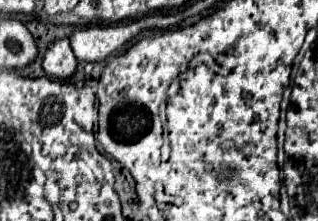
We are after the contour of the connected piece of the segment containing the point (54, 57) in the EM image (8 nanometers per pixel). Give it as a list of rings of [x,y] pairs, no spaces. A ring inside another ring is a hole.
[[[58,38],[48,44],[42,56],[42,68],[48,76],[54,78],[70,78],[76,70],[76,58],[68,44],[68,38]]]

